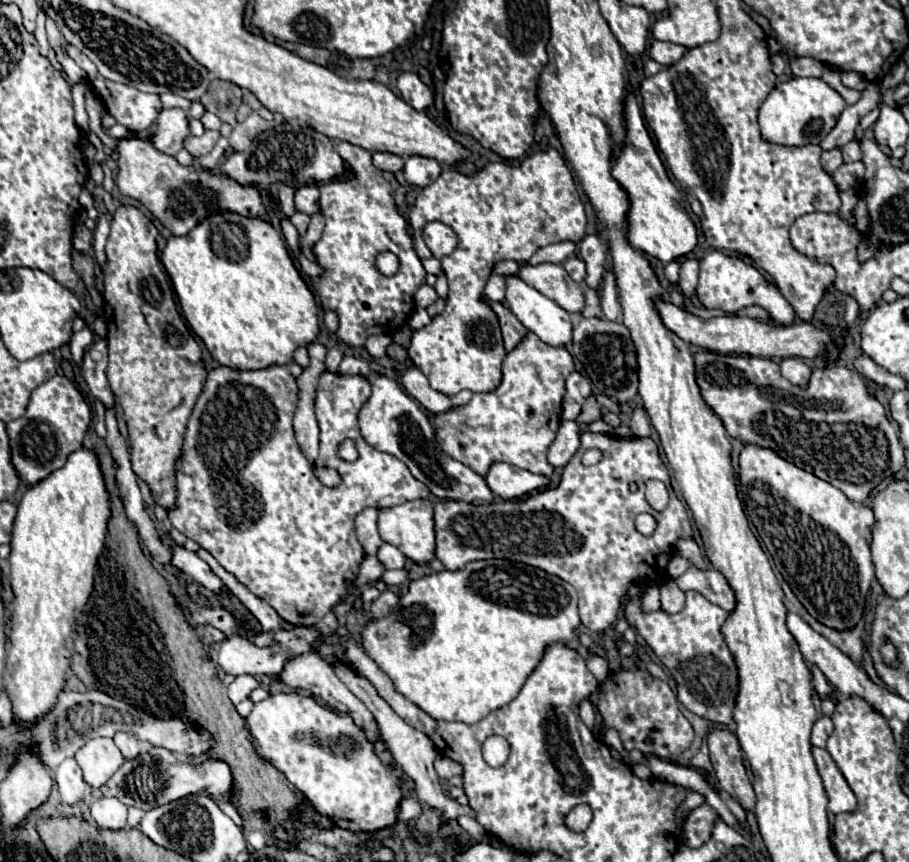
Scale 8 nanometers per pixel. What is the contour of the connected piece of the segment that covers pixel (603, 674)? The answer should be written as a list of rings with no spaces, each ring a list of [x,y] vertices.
[[[591,651],[591,653],[585,657],[585,663],[587,663],[587,669],[597,677],[599,685],[603,685],[603,681],[609,677],[609,667],[607,667],[605,657],[601,657],[601,655],[597,655],[597,653]]]

